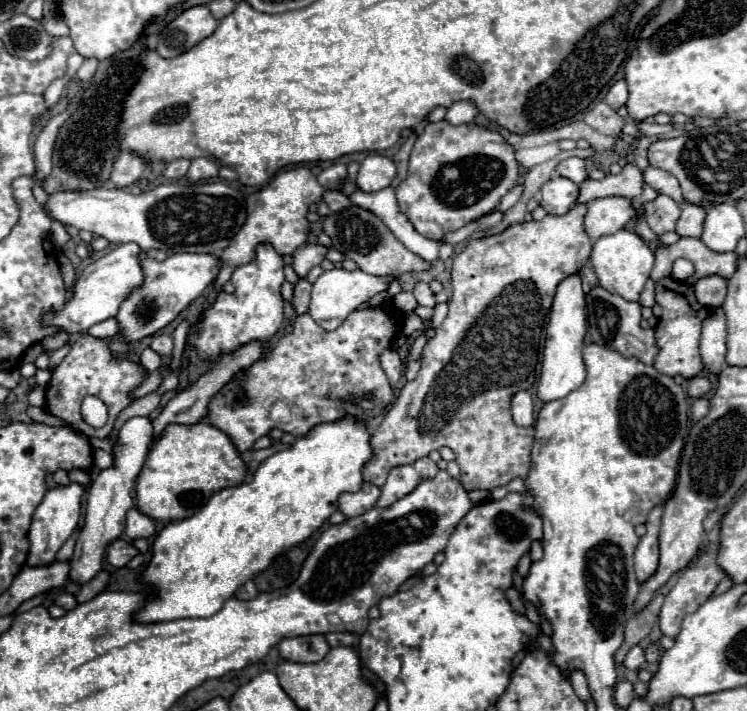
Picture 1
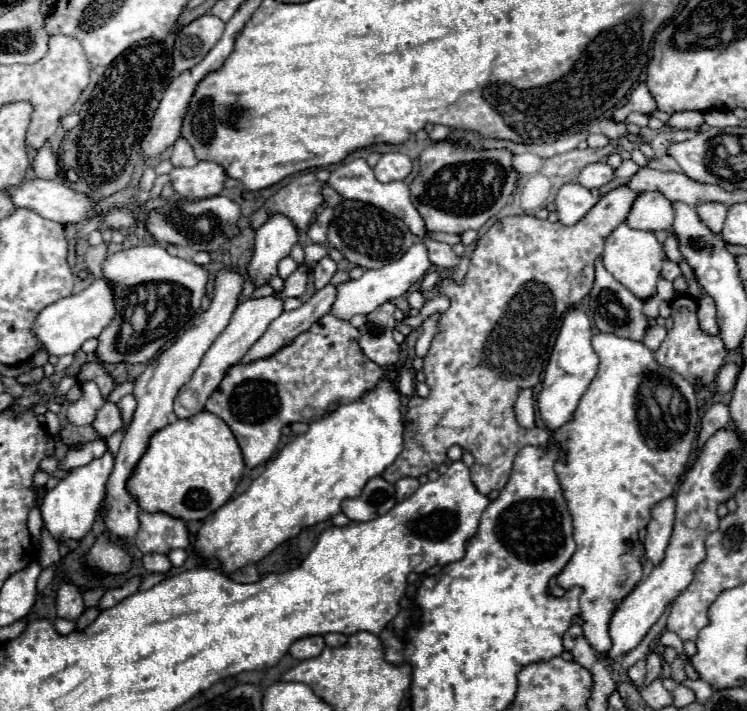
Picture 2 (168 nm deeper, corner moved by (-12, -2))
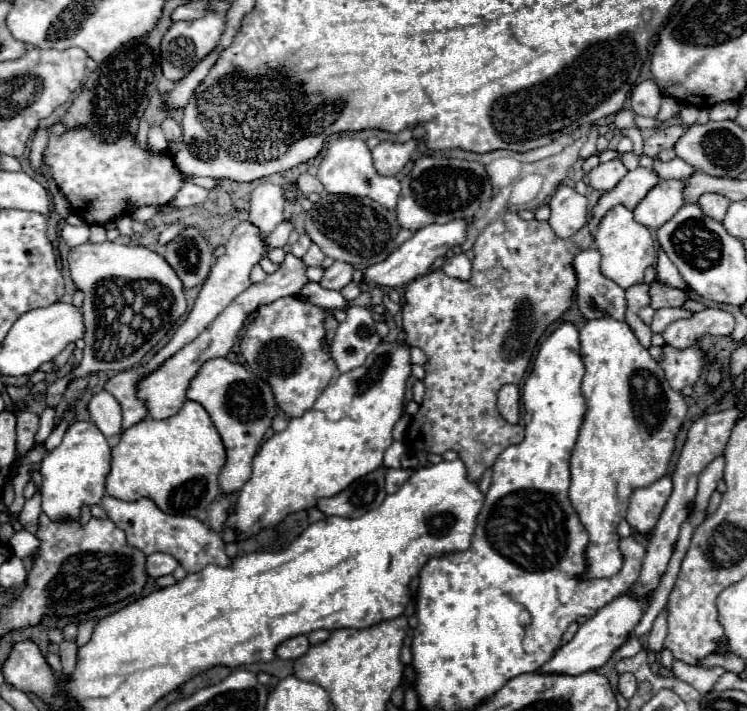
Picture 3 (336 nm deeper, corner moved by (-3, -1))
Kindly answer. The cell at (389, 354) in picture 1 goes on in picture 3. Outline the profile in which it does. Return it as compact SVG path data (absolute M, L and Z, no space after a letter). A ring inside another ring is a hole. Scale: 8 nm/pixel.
M349 307L347 319L335 331L335 349L331 343L331 353L335 355L339 371L347 373L363 365L379 341L373 315L365 307Z

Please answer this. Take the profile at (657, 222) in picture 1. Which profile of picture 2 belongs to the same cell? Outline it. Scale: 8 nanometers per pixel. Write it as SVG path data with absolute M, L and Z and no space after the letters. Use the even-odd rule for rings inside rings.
M670 232L670 234L668 234L668 238L666 238L666 242L664 242L664 252L666 252L668 260L680 262L682 254L680 254L680 248L678 248L678 238L676 238L676 234L674 234L674 232Z

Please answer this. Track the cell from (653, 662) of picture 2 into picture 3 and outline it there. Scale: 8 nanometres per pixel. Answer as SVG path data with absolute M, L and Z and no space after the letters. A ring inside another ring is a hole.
M663 607L663 611L657 615L655 623L653 623L653 629L649 633L649 651L661 651L663 649L663 639L667 635L667 607Z

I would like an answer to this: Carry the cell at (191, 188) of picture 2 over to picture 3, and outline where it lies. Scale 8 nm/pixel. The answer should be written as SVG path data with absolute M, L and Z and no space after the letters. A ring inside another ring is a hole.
M185 179L185 185L179 189L179 193L177 193L177 197L171 201L171 205L173 205L173 207L199 205L199 203L203 203L203 201L207 199L207 195L209 195L207 189L203 189L203 187L199 187L199 185L195 185L195 183L191 183L191 181Z

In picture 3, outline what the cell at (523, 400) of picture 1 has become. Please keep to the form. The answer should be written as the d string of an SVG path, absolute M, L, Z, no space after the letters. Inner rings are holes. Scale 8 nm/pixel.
M505 385L505 387L499 391L497 407L499 407L499 413L501 413L509 423L517 423L517 421L519 421L521 409L519 409L519 389L517 389L517 385Z

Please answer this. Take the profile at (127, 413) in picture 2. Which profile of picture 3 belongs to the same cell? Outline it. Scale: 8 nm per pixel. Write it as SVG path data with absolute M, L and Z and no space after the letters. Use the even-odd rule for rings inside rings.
M99 391L91 397L87 403L87 411L91 421L101 429L103 435L113 437L121 433L121 411L119 403L113 395L107 395L107 391Z

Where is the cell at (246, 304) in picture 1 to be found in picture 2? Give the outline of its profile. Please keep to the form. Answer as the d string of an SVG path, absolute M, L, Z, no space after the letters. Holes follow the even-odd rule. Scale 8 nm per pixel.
M270 216L268 222L256 230L254 256L246 266L250 282L254 286L264 286L278 276L278 262L290 254L298 240L296 226L286 216Z

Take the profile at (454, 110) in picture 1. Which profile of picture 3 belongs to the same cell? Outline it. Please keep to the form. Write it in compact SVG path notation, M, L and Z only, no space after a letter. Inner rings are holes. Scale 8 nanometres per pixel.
M411 139L405 143L381 141L373 149L373 163L381 175L397 175L411 160L417 149L417 141Z

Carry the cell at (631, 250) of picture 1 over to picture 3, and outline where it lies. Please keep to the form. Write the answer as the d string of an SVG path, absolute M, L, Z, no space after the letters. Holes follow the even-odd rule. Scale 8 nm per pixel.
M617 205L613 209L609 209L599 227L597 227L597 233L595 233L595 247L597 251L601 253L601 271L607 279L615 281L619 287L627 289L635 283L641 283L643 281L643 273L649 265L655 265L655 241L649 233L649 229L641 223L637 223L633 219L633 211L623 207L623 205Z

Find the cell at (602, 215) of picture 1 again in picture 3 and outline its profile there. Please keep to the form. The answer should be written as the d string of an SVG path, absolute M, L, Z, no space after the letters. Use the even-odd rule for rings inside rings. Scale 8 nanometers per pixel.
M671 179L671 181L661 181L657 183L647 197L633 209L635 211L635 221L643 223L645 227L657 229L663 223L667 223L683 205L683 181Z

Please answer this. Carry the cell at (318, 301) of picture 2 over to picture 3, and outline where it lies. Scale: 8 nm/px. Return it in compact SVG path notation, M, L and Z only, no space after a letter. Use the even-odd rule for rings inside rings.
M335 261L329 269L325 269L321 285L325 289L339 291L341 287L345 287L347 283L353 281L353 271L355 271L355 267L351 263L339 263L339 261Z

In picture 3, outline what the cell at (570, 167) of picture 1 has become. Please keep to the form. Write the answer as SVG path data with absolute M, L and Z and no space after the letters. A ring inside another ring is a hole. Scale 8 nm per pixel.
M613 159L609 163L601 163L597 165L591 173L589 173L589 181L593 189L599 191L611 191L615 189L615 185L627 175L625 165L619 159Z

